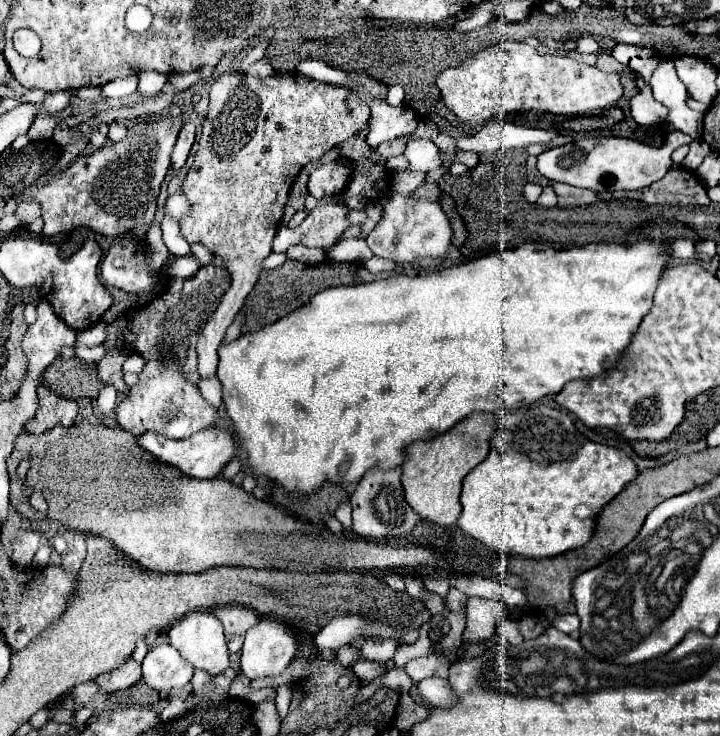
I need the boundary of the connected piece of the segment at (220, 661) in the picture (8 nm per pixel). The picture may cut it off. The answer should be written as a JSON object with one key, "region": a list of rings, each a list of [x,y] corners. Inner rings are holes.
{"region":[[[191,612],[191,614],[187,614],[183,620],[179,620],[177,624],[171,626],[167,636],[169,636],[169,644],[177,648],[181,658],[185,658],[197,670],[205,670],[211,676],[217,676],[229,666],[223,626],[219,624],[219,620],[215,616],[211,616],[211,612]]]}

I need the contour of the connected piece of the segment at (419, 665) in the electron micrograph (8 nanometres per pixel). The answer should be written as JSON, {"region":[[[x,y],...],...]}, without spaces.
{"region":[[[429,654],[429,656],[423,656],[423,658],[409,660],[407,666],[405,666],[405,670],[411,676],[411,680],[417,684],[417,682],[421,682],[423,678],[429,678],[429,676],[447,678],[449,666],[451,666],[451,662],[445,656]]]}

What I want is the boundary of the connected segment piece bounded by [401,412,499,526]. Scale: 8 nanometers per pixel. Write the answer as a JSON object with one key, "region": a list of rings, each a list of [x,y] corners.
{"region":[[[475,412],[467,418],[463,418],[461,422],[457,422],[449,432],[443,432],[431,440],[419,440],[415,444],[411,444],[405,454],[407,454],[407,462],[401,466],[403,468],[403,488],[405,488],[405,498],[411,504],[411,508],[429,522],[435,522],[439,526],[453,526],[461,514],[461,502],[459,502],[459,494],[461,494],[461,482],[463,478],[485,460],[485,456],[489,454],[491,448],[491,436],[497,432],[499,428],[499,416],[497,414],[489,414],[489,412]]]}

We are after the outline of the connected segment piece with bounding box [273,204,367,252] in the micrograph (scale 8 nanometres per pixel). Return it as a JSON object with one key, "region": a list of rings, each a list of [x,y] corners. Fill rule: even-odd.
{"region":[[[321,204],[309,212],[301,226],[287,228],[283,224],[273,238],[273,252],[285,252],[293,244],[329,250],[347,226],[363,224],[365,218],[365,210],[351,210],[345,204]]]}

